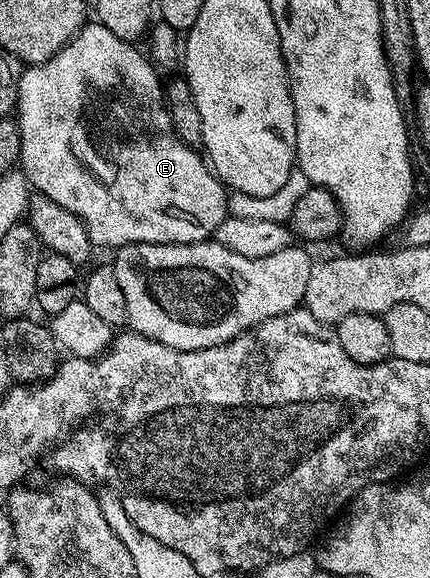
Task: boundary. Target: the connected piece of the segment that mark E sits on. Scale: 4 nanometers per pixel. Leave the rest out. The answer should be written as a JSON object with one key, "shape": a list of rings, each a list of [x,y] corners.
{"shape":[[[87,22],[55,56],[48,58],[48,62],[29,65],[20,78],[16,119],[20,126],[21,171],[37,191],[52,198],[52,202],[64,206],[64,210],[72,210],[72,214],[84,222],[91,245],[98,247],[99,244],[102,248],[117,250],[123,244],[201,244],[209,241],[220,222],[227,218],[228,189],[214,175],[214,169],[209,163],[174,133],[170,110],[164,99],[164,84],[161,79],[158,81],[158,76],[159,69],[151,63],[143,49],[141,52],[131,41],[116,38],[116,34],[112,34],[112,30],[103,24]]]}

